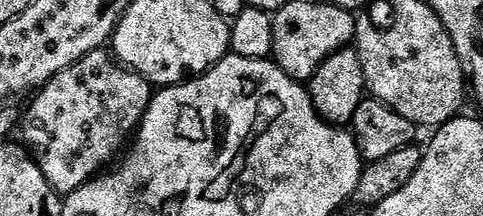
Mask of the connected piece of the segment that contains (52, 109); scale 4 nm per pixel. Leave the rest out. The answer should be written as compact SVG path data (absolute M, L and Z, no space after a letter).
M107 49L95 50L82 56L82 60L58 72L46 85L35 91L33 98L36 99L29 104L28 111L22 114L25 138L23 141L39 164L42 176L46 176L46 180L55 188L57 194L73 194L78 188L82 188L82 184L97 177L121 157L122 151L129 145L130 139L146 116L153 93L151 82L135 70L129 70L127 66L117 62Z

